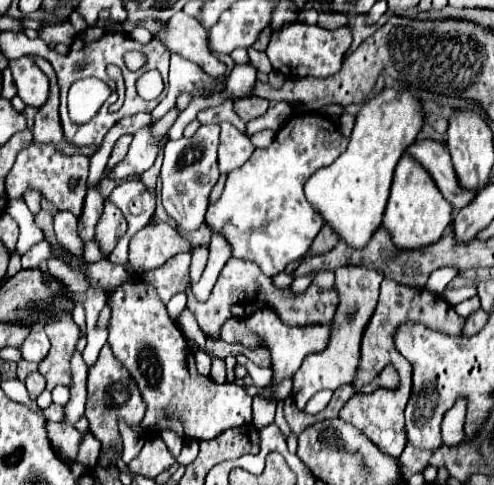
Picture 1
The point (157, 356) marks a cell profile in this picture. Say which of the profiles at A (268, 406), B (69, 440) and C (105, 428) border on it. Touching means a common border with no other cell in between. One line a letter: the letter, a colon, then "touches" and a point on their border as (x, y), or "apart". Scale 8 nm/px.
A: touches (251, 411)
B: apart
C: touches (132, 379)

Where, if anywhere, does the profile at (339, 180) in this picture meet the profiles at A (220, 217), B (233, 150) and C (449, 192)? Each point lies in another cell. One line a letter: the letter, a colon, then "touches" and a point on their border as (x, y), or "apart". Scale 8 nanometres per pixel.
A: touches (308, 180)
B: apart
C: touches (409, 145)

